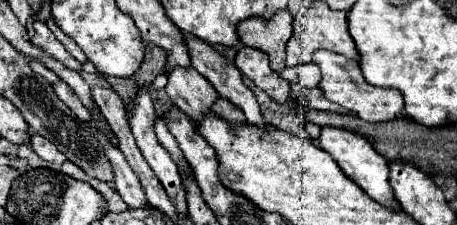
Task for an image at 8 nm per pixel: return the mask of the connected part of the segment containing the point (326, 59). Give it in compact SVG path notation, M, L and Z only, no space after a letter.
M316 51L314 53L314 63L320 67L322 71L322 81L320 81L320 89L324 91L326 99L346 107L348 111L354 111L360 119L368 121L368 123L380 123L380 121L392 121L396 117L400 117L404 113L404 97L398 89L384 89L384 87L374 87L370 83L366 83L360 63L350 61L338 53L330 53L330 51Z

